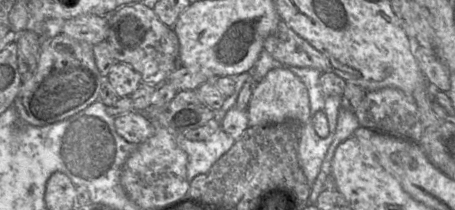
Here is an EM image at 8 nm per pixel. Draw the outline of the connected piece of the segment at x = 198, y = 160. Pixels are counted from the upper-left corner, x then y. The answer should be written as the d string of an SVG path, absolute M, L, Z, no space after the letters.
M221 129L203 141L191 141L184 138L182 134L173 134L177 145L188 156L187 178L189 182L199 174L207 174L213 164L236 142Z

